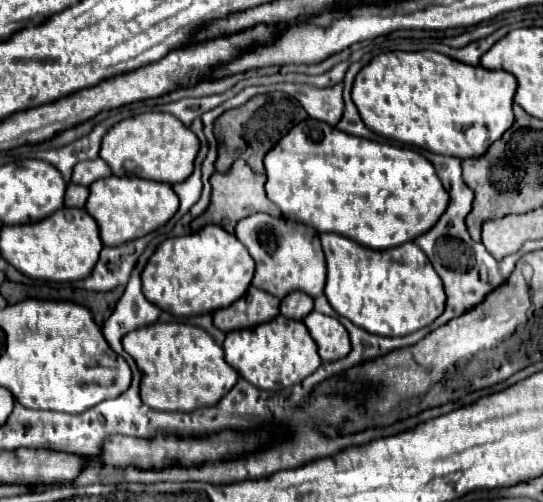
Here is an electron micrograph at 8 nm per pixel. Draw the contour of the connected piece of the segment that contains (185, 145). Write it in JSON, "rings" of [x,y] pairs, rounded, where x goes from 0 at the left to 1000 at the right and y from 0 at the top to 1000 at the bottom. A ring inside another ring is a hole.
{"rings":[[[269,223],[210,247],[195,263],[195,275],[188,275],[184,311],[206,335],[210,351],[258,351],[287,363],[328,367],[350,351],[365,295],[368,283],[361,267],[335,251],[328,235],[302,223]]]}

